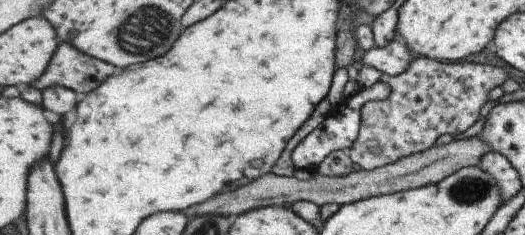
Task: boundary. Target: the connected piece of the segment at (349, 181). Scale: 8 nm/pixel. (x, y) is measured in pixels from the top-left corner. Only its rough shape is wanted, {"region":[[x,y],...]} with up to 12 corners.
{"region":[[480,136],[348,176],[268,173],[213,196],[202,214],[310,201],[345,205],[436,184],[492,148]]}

